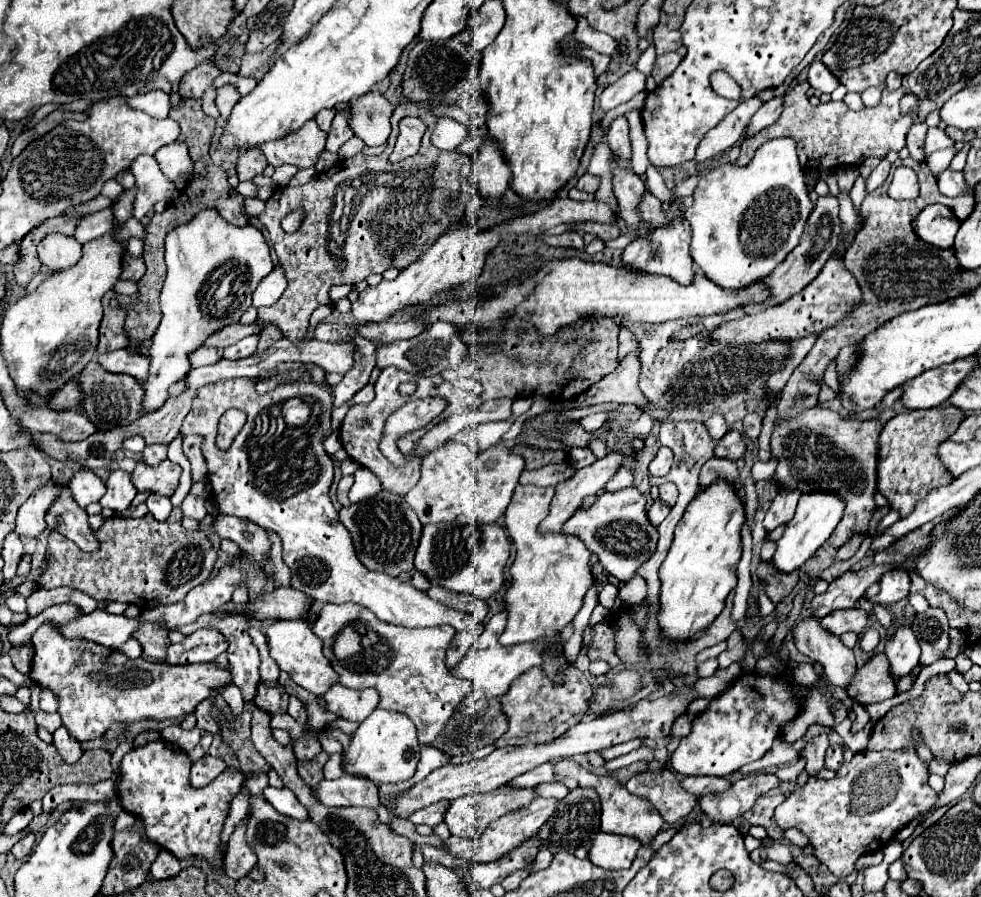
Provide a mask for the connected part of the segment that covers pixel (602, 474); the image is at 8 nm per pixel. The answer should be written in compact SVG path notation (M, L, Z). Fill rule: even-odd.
M614 452L614 454L608 454L600 460L596 460L592 466L586 466L582 470L576 470L572 478L560 482L554 486L554 498L552 498L552 504L550 504L550 514L546 516L544 522L540 522L540 532L560 532L562 530L562 524L568 520L568 516L572 516L572 512L576 512L580 506L582 506L582 498L588 496L588 494L600 494L604 484L612 478L612 474L622 466L622 460L626 456L622 456L620 452Z

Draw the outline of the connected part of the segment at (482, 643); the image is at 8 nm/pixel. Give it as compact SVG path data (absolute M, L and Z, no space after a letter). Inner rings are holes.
M498 612L496 616L490 618L490 622L486 624L482 636L476 640L476 644L470 648L470 652L466 654L464 660L460 660L460 664L456 664L454 668L450 668L450 674L456 678L468 678L472 684L472 688L480 694L484 694L484 698L496 698L502 696L504 692L508 692L512 680L516 680L520 674L524 674L526 670L540 666L542 664L542 644L518 644L518 646L500 646L498 638L506 628L506 612Z

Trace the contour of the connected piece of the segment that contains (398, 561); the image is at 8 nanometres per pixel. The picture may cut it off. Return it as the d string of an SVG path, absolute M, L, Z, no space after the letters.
M382 490L372 498L342 508L340 522L352 534L356 554L368 570L378 570L390 576L398 576L400 572L414 568L414 554L420 544L422 522L418 520L416 512L406 504L404 494Z

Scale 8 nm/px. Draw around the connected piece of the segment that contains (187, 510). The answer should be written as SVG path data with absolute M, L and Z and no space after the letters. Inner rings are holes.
M188 494L184 504L182 504L182 512L184 516L190 516L194 520L204 520L206 518L206 508L204 508L204 500L206 496L194 496L194 494Z

